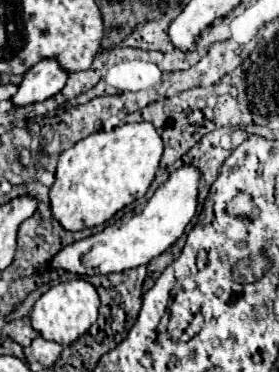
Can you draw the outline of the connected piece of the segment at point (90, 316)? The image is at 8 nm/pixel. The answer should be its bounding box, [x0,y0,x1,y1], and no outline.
[30,279,100,347]

